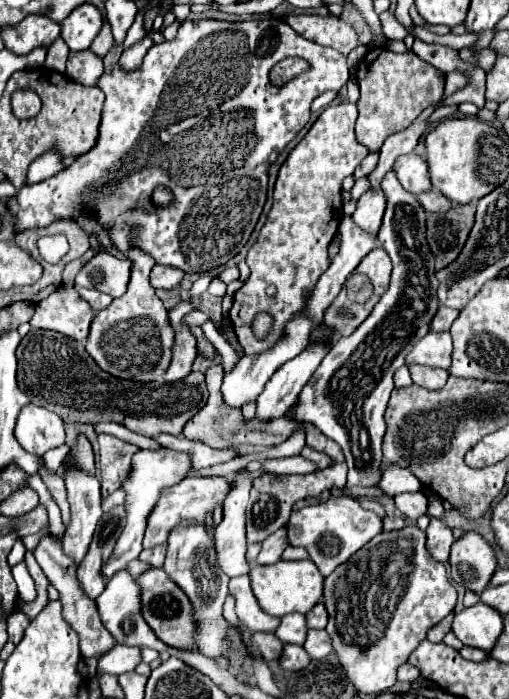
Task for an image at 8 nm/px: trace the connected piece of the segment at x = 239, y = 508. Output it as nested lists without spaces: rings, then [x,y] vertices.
[[[234,474],[232,490],[224,500],[224,520],[216,528],[216,552],[220,568],[230,576],[248,574],[252,568],[246,560],[246,504],[252,478],[248,474]]]

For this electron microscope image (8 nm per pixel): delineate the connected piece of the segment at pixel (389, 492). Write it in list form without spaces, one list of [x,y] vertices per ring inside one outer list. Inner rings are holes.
[[[390,464],[386,468],[386,472],[382,474],[382,478],[380,478],[380,482],[376,486],[386,496],[396,496],[396,494],[408,492],[408,490],[416,490],[418,492],[422,488],[420,482],[418,482],[418,478],[412,472],[408,472],[406,468],[400,468],[396,464]]]

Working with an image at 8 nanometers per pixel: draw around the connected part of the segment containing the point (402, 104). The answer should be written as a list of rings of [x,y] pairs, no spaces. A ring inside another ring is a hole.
[[[372,48],[358,66],[360,98],[356,102],[360,116],[356,122],[356,138],[370,152],[380,150],[390,134],[406,130],[424,108],[438,102],[444,94],[446,74],[432,64],[420,60],[414,52],[394,54],[386,48]]]

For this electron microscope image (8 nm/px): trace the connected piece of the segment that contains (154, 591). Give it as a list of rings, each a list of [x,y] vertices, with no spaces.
[[[152,568],[138,578],[142,586],[142,614],[154,634],[168,646],[178,650],[196,650],[196,622],[192,622],[192,604],[188,596],[164,574],[162,568]]]

